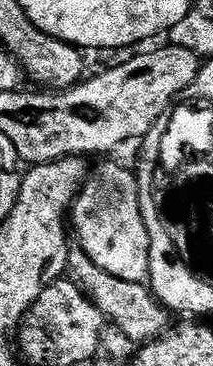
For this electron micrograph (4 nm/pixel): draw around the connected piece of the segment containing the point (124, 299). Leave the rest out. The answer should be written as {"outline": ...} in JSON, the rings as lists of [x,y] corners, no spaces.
{"outline":[[[68,248],[65,277],[73,283],[73,287],[77,287],[77,291],[81,291],[81,295],[85,295],[95,304],[103,318],[110,324],[112,321],[131,341],[146,343],[152,339],[162,338],[172,324],[172,314],[155,300],[155,294],[144,282],[117,279],[117,275],[101,271],[101,267],[97,267],[97,263],[93,263],[93,259],[89,259],[87,252],[81,248]]]}

